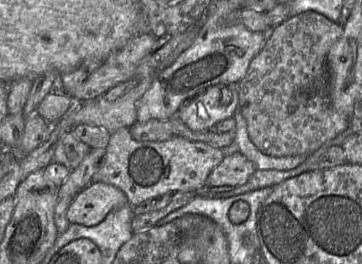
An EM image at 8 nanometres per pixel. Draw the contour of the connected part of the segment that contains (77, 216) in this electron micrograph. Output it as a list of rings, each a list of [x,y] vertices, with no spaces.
[[[92,181],[73,197],[66,217],[72,224],[95,226],[111,211],[125,205],[129,205],[129,202],[121,189],[111,184]]]

